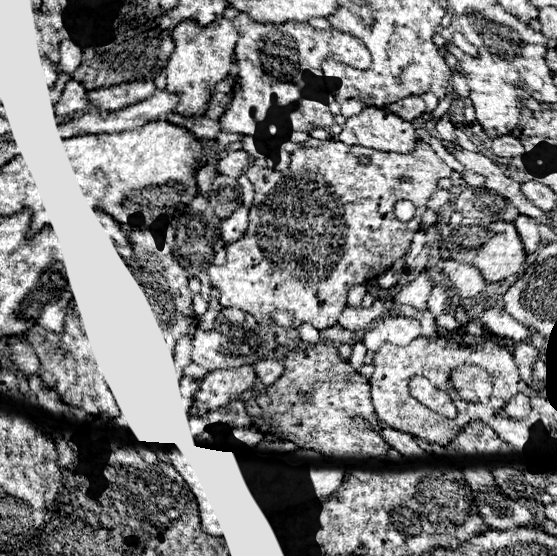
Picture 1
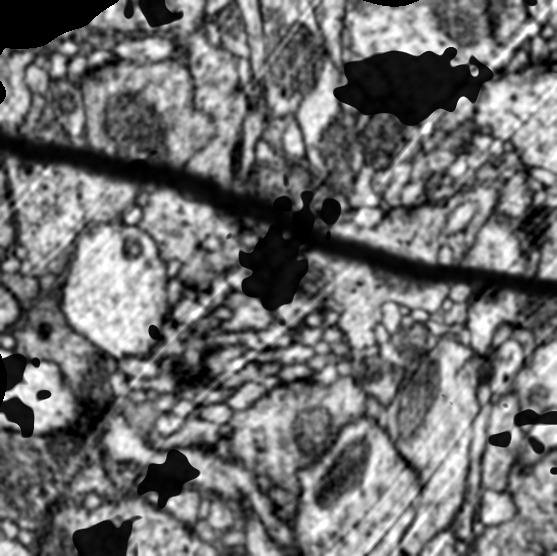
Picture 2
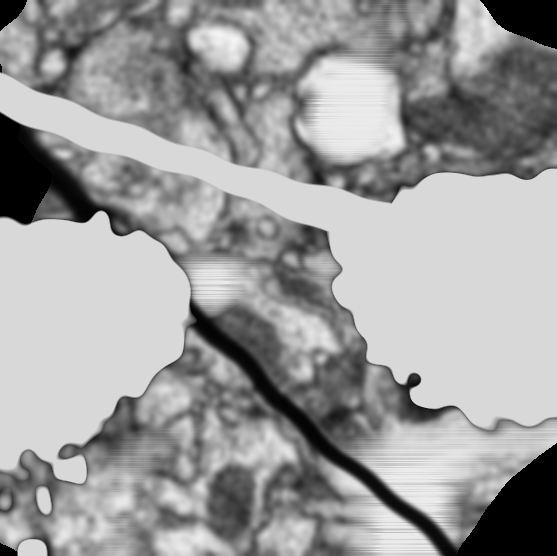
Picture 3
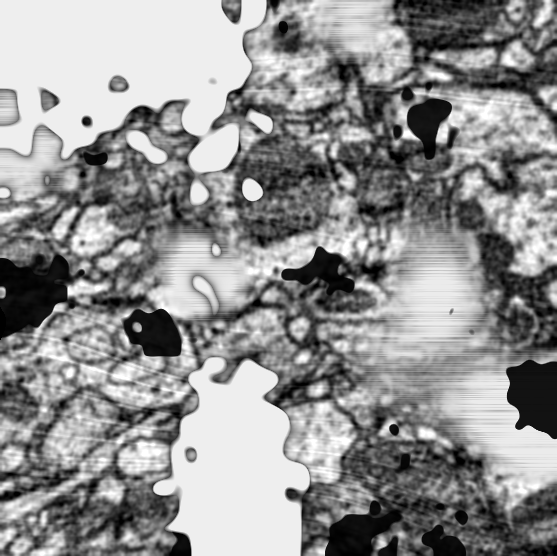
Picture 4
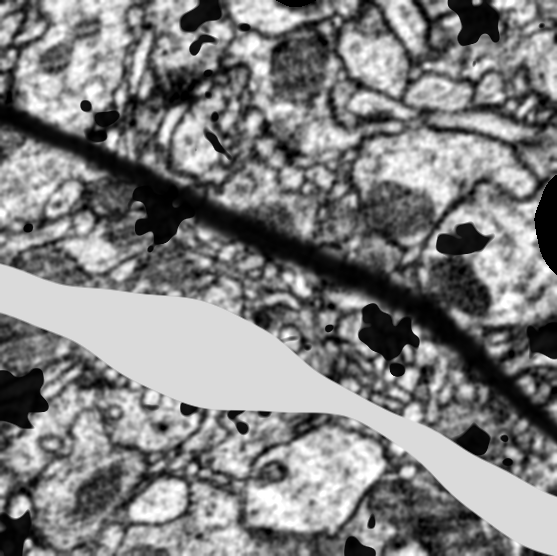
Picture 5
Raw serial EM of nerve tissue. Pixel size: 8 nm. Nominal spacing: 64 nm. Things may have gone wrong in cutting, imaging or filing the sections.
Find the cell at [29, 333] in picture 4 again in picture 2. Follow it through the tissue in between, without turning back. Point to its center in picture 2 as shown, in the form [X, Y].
[233, 31]

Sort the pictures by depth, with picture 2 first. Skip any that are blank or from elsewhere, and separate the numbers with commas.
2, 5, 3, 1, 4

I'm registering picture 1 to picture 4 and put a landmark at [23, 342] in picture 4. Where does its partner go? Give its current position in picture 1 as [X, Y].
[536, 381]

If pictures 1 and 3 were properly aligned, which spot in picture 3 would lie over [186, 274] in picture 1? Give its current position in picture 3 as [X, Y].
[359, 360]

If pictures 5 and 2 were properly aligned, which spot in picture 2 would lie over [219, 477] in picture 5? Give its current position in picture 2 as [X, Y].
[138, 198]

